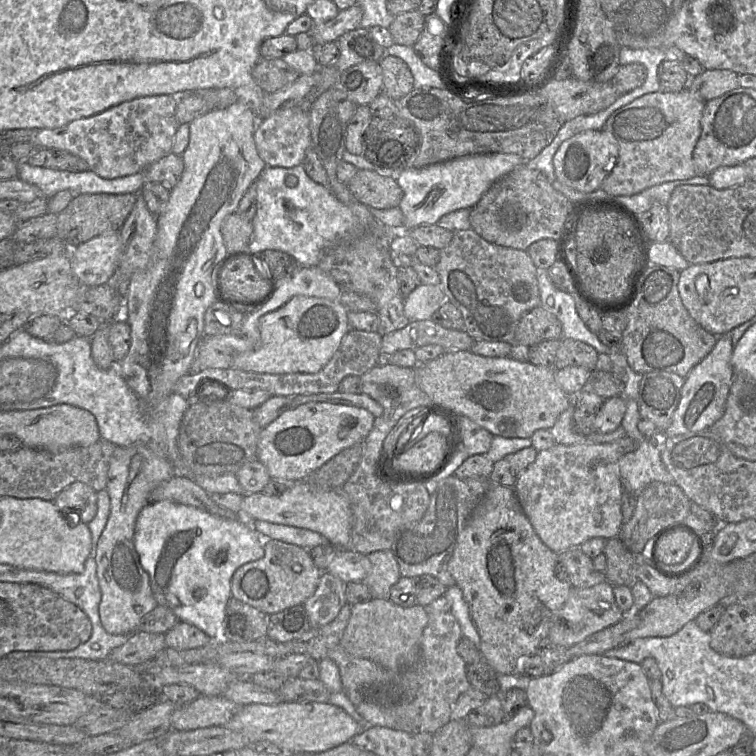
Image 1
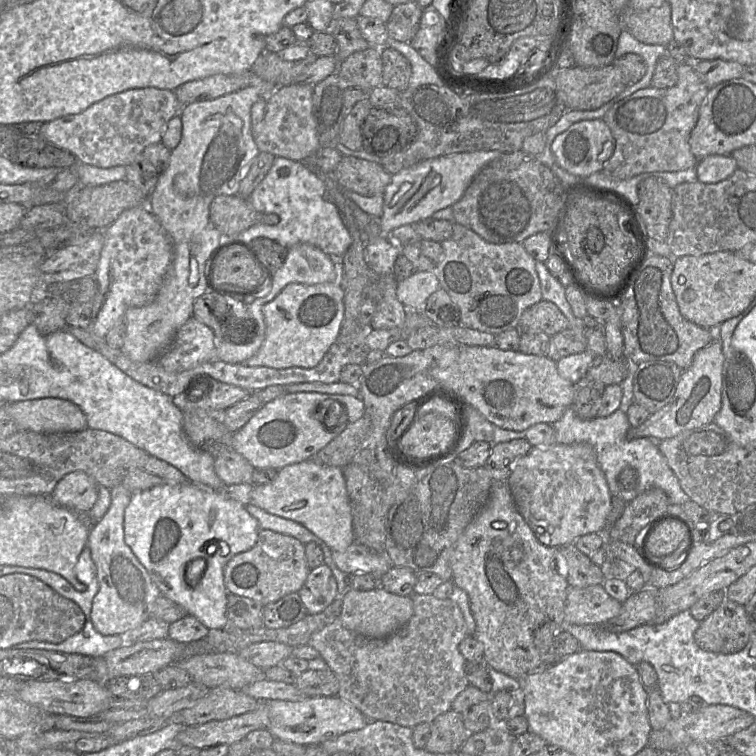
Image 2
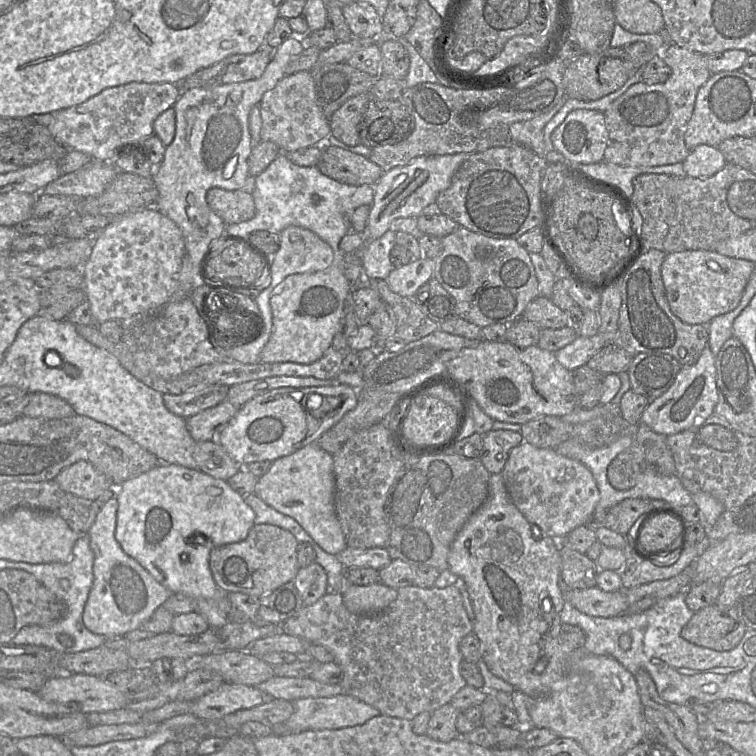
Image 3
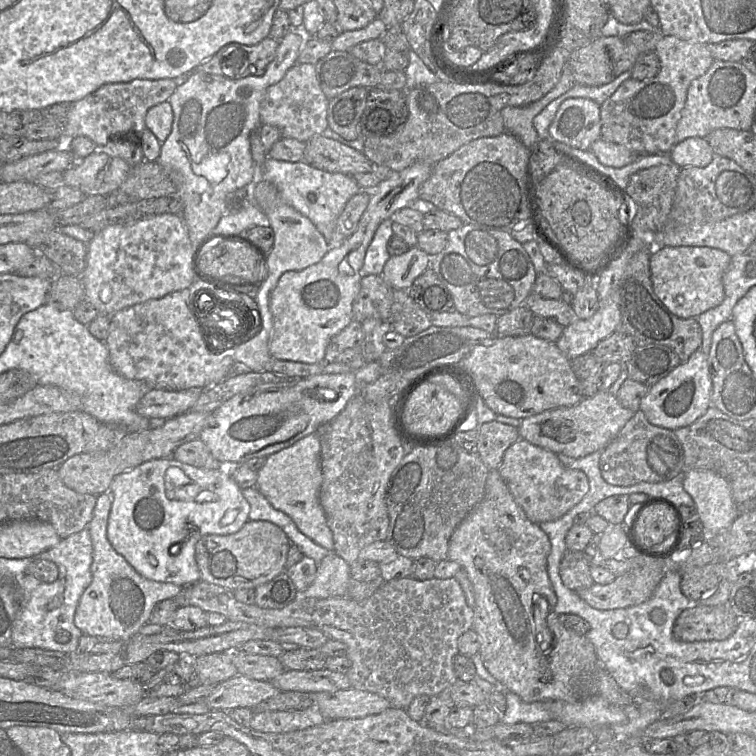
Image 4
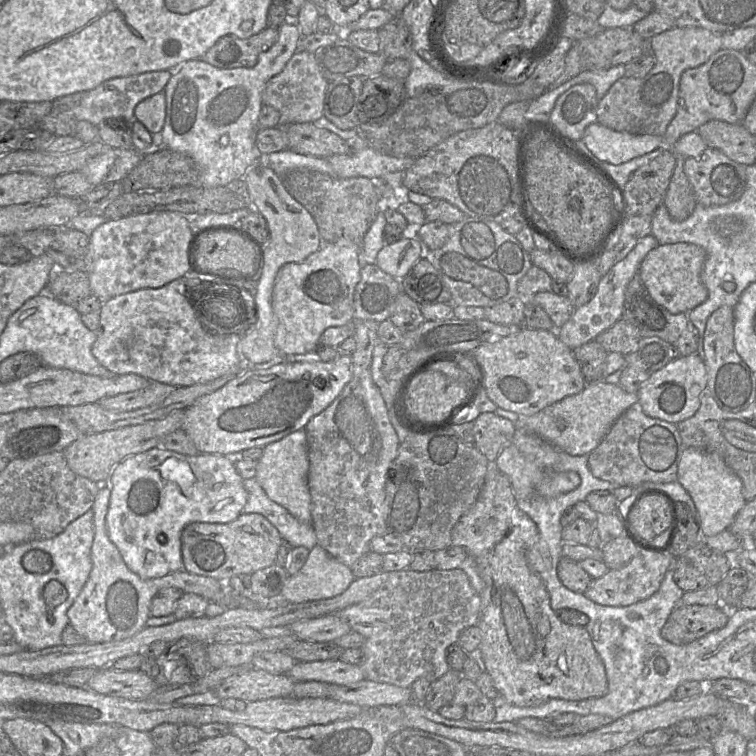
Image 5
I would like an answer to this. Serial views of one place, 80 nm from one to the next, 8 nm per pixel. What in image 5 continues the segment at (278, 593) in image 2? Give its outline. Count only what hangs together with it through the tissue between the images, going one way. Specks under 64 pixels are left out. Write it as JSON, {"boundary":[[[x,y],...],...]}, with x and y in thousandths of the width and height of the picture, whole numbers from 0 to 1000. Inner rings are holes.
{"boundary":[[[320,679],[302,692],[255,690],[239,708],[239,730],[245,754],[291,770],[317,759],[333,761],[365,743],[368,729],[378,718],[368,700],[348,681]]]}

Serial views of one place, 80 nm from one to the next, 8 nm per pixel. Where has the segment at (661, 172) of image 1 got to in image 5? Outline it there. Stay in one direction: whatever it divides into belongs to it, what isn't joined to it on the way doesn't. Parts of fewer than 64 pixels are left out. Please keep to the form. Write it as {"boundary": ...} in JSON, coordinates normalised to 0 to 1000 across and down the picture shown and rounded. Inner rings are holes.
{"boundary":[[[889,36],[858,53],[866,77],[862,93],[852,102],[823,102],[790,139],[790,160],[811,172],[837,179],[877,180],[896,148],[902,98],[921,90],[954,65],[955,48],[930,37]]]}

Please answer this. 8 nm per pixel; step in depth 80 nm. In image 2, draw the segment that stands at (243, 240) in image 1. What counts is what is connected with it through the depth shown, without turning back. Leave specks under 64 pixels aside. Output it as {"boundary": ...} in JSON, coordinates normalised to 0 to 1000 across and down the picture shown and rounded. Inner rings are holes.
{"boundary":[[[291,258],[278,270],[278,291],[294,308],[292,325],[308,321],[321,323],[313,317],[313,312],[335,298],[366,296],[369,290],[364,283],[347,283],[337,278],[329,263],[319,259]]]}

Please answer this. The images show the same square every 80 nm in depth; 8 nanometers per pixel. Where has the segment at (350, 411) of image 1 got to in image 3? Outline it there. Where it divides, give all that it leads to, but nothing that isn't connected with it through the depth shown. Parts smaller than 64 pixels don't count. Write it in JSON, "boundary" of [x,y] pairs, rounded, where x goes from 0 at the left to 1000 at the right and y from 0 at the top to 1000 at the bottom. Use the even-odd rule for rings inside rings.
{"boundary":[[[447,507],[447,508],[440,508],[435,511],[411,511],[411,512],[419,512],[419,513],[426,513],[426,512],[435,512],[435,513],[443,513],[442,522],[426,522],[426,524],[419,520],[407,520],[402,521],[398,515],[392,515],[388,512],[373,512],[368,515],[361,515],[357,516],[349,521],[340,522],[331,528],[328,532],[325,532],[321,537],[317,538],[312,549],[306,554],[306,557],[302,560],[302,562],[298,565],[298,567],[292,571],[292,574],[288,578],[288,586],[295,590],[295,593],[310,606],[311,610],[313,610],[319,615],[328,615],[333,611],[339,610],[357,610],[361,611],[362,608],[372,606],[374,603],[384,602],[393,595],[411,587],[417,586],[421,583],[421,581],[426,577],[429,571],[431,571],[434,567],[437,567],[440,562],[443,562],[456,546],[460,544],[468,541],[472,536],[474,532],[474,516],[468,515],[467,512]]]}

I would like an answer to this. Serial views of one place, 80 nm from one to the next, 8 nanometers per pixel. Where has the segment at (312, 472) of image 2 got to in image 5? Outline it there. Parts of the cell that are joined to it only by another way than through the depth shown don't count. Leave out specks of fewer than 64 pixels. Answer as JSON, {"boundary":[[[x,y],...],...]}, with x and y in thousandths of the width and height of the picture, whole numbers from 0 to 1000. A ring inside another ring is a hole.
{"boundary":[[[398,567],[349,591],[348,602],[340,611],[337,632],[360,663],[378,672],[396,689],[413,694],[407,626],[409,604],[405,570]]]}

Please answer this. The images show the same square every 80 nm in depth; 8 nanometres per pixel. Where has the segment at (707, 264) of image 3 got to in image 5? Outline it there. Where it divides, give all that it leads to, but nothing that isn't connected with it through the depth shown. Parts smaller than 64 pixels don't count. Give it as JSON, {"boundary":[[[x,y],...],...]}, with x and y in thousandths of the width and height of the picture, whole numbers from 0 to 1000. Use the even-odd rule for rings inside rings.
{"boundary":[[[907,320],[872,323],[853,339],[844,361],[869,401],[888,414],[909,414],[937,393],[937,384],[927,369],[933,343],[933,331],[919,323]]]}

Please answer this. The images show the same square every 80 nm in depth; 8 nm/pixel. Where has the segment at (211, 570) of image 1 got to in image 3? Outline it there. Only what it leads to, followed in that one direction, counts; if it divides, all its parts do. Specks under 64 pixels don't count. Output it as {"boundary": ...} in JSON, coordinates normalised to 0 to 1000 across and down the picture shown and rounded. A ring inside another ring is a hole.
{"boundary":[[[234,614],[210,615],[196,624],[171,634],[156,643],[156,676],[152,710],[161,726],[194,754],[210,771],[228,784],[239,784],[261,795],[261,808],[279,829],[292,829],[302,813],[288,802],[288,792],[300,783],[291,779],[276,749],[282,724],[323,714],[337,693],[337,679],[320,655],[302,639],[283,632],[263,620],[246,619]],[[267,708],[272,717],[263,726],[257,722],[257,710]]]}

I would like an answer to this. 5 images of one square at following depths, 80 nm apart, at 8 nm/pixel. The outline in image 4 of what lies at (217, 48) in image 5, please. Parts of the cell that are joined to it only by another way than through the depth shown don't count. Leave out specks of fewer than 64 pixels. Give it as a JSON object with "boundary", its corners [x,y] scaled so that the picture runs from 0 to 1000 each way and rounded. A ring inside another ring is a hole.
{"boundary":[[[354,48],[337,60],[303,57],[257,93],[304,104],[347,99],[364,75],[368,56]]]}

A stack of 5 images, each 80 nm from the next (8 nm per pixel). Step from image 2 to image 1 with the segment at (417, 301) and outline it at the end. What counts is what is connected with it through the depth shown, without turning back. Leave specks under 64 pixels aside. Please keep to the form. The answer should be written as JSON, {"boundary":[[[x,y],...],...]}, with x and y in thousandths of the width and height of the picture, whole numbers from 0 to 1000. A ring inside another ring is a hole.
{"boundary":[[[554,376],[533,397],[541,426],[570,422],[573,414],[591,397],[582,378]]]}

